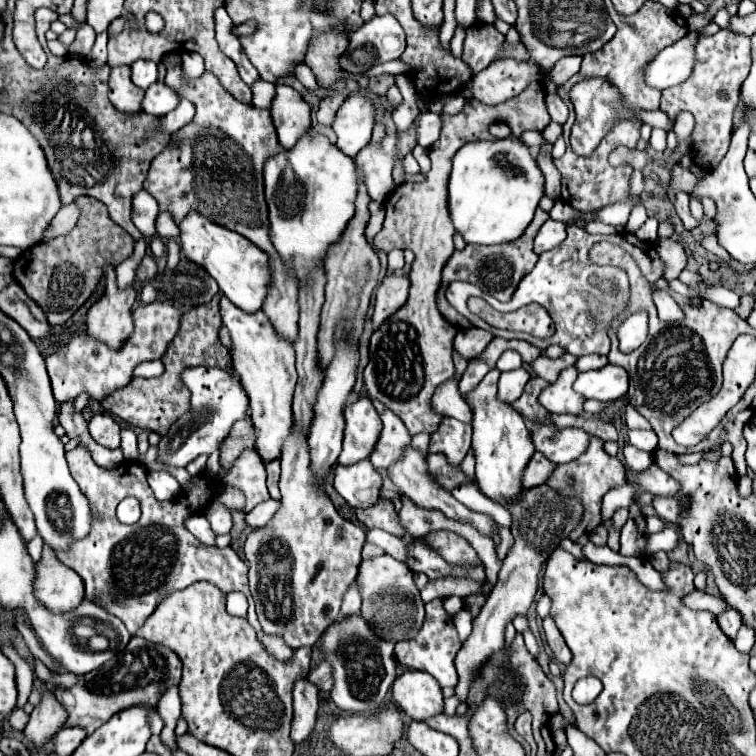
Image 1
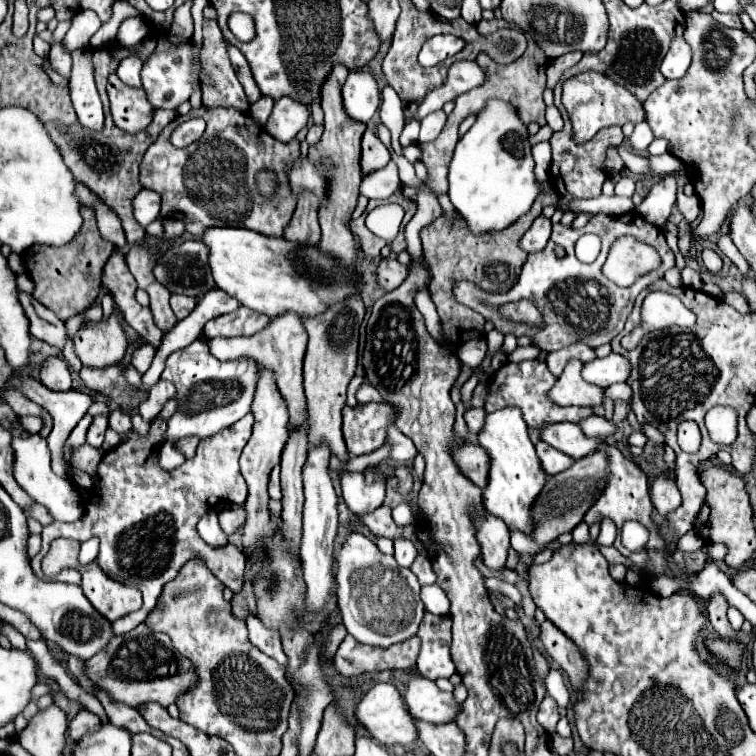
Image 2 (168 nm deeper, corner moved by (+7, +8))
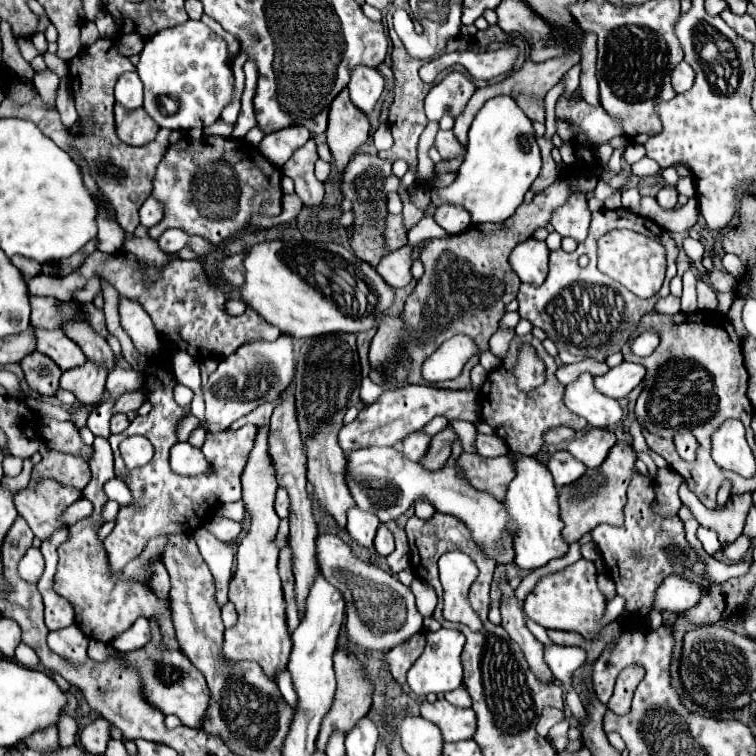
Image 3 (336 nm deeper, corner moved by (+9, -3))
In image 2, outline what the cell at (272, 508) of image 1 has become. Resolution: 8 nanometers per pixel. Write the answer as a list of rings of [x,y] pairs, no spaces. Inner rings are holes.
[[[231,507],[231,509],[219,513],[219,525],[227,535],[235,533],[243,523],[245,523],[245,509],[243,507]]]

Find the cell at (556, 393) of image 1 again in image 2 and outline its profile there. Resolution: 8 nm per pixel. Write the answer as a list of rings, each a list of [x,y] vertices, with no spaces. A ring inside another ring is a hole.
[[[571,359],[563,371],[563,375],[557,379],[555,387],[549,391],[551,401],[557,405],[579,405],[579,407],[599,407],[603,405],[603,393],[605,389],[599,385],[591,385],[583,381],[581,377],[583,363],[579,359]]]

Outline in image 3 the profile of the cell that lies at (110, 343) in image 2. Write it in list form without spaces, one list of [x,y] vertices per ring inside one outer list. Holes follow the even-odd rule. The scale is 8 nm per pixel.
[[[87,360],[85,364],[63,372],[61,388],[73,392],[81,404],[99,404],[103,400],[105,380],[107,368]]]

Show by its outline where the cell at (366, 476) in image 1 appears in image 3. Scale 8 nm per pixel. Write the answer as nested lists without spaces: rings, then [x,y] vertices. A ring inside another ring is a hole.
[[[353,506],[347,512],[347,532],[349,532],[351,540],[355,540],[361,546],[373,548],[373,538],[375,538],[379,524],[381,524],[379,518],[369,510],[361,510],[361,508]]]

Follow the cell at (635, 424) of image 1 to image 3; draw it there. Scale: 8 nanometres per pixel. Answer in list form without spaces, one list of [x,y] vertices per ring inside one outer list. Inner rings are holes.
[[[682,479],[678,493],[681,502],[691,510],[695,520],[701,526],[705,526],[709,530],[715,530],[719,534],[719,542],[723,546],[735,542],[741,536],[745,516],[747,516],[749,508],[753,506],[751,494],[731,496],[725,506],[721,506],[717,510],[709,510],[697,500],[697,496],[689,490],[684,479]]]

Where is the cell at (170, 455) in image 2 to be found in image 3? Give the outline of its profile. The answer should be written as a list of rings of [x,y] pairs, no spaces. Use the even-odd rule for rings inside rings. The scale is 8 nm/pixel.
[[[177,442],[171,448],[171,470],[181,476],[195,476],[201,472],[209,472],[209,464],[205,464],[201,450],[193,448],[189,442]]]

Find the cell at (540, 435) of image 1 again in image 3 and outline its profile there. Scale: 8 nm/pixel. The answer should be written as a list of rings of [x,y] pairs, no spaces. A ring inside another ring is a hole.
[[[591,428],[583,436],[567,442],[565,450],[573,454],[579,462],[583,462],[587,468],[597,468],[607,458],[609,450],[615,444],[615,434],[605,428]]]

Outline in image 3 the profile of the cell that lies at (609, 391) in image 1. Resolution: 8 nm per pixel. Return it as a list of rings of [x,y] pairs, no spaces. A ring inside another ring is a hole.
[[[621,362],[619,366],[611,368],[607,374],[597,376],[595,378],[595,388],[609,396],[609,398],[623,398],[627,396],[635,386],[639,386],[639,382],[645,376],[645,368],[641,364],[633,364],[633,362]]]

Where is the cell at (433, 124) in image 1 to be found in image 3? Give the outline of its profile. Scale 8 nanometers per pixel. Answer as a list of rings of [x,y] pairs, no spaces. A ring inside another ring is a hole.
[[[439,130],[437,136],[435,136],[433,148],[437,148],[437,152],[441,154],[443,160],[451,160],[451,158],[455,158],[459,152],[465,150],[465,146],[455,140],[455,136],[453,136],[451,130]]]

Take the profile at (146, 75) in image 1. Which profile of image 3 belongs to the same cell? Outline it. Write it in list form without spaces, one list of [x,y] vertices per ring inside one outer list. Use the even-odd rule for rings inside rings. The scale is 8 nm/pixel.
[[[125,72],[119,76],[115,86],[115,100],[129,110],[143,106],[143,84],[137,72]]]

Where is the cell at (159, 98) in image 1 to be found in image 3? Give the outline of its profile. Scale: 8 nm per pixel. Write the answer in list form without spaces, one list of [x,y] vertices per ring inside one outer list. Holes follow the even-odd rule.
[[[187,20],[187,24],[167,28],[157,32],[145,42],[141,60],[137,64],[137,74],[145,86],[145,112],[161,126],[169,130],[191,130],[205,128],[219,118],[221,110],[231,102],[233,96],[233,70],[229,66],[227,44],[221,36],[211,32],[199,20]]]

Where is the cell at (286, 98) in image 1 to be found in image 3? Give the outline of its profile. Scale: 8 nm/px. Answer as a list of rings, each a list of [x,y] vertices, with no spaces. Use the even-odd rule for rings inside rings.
[[[287,126],[281,128],[277,132],[267,134],[261,144],[259,150],[263,156],[269,156],[269,160],[273,160],[273,164],[277,164],[279,168],[285,164],[285,160],[289,160],[291,152],[295,152],[299,146],[303,146],[309,140],[309,130],[303,126]]]

